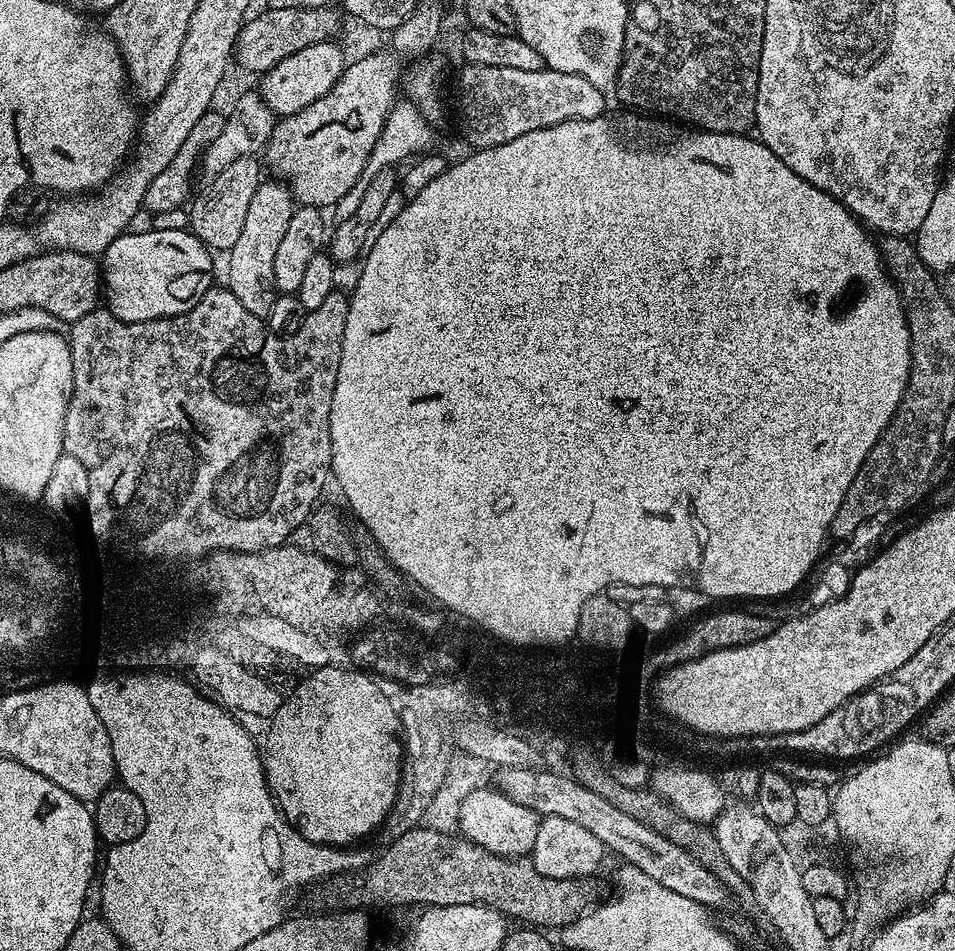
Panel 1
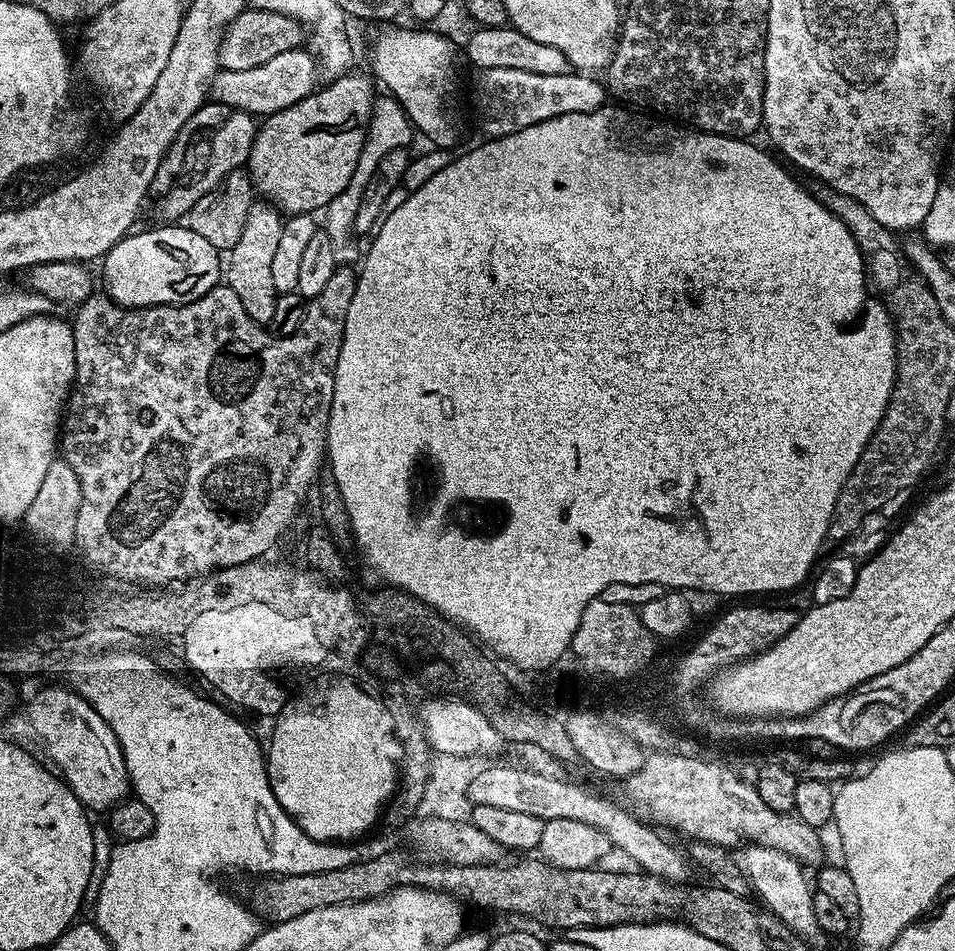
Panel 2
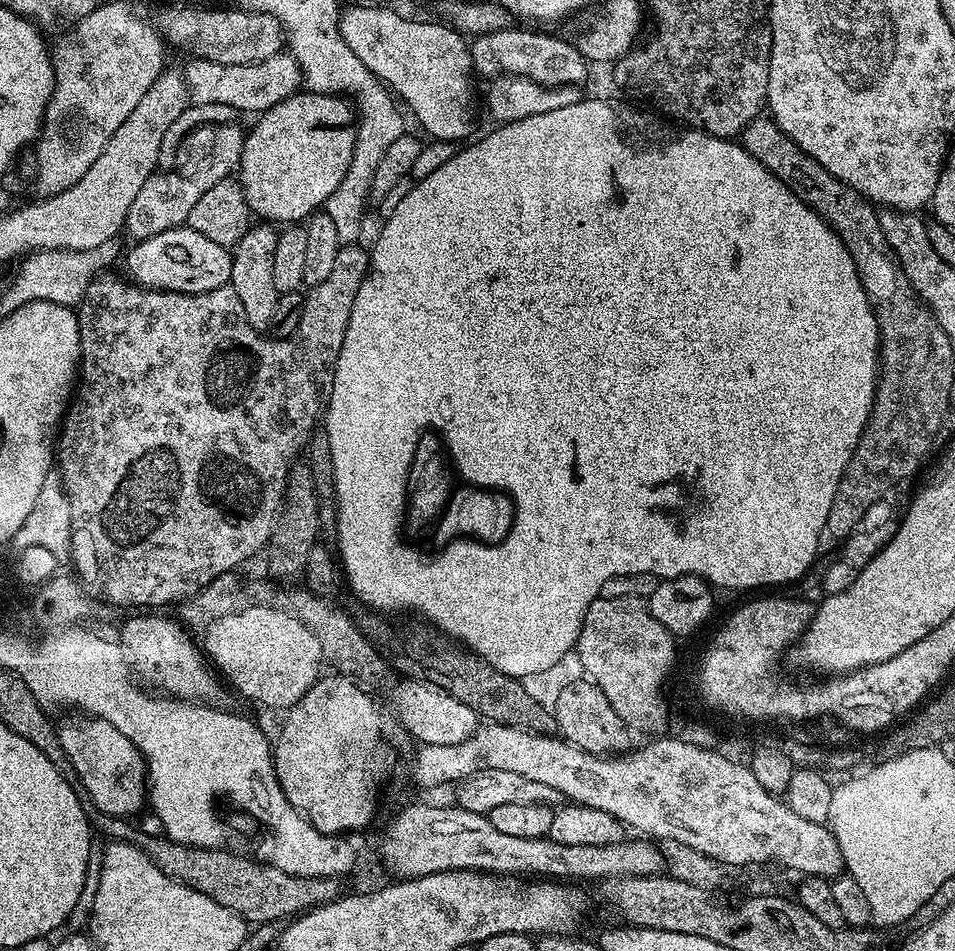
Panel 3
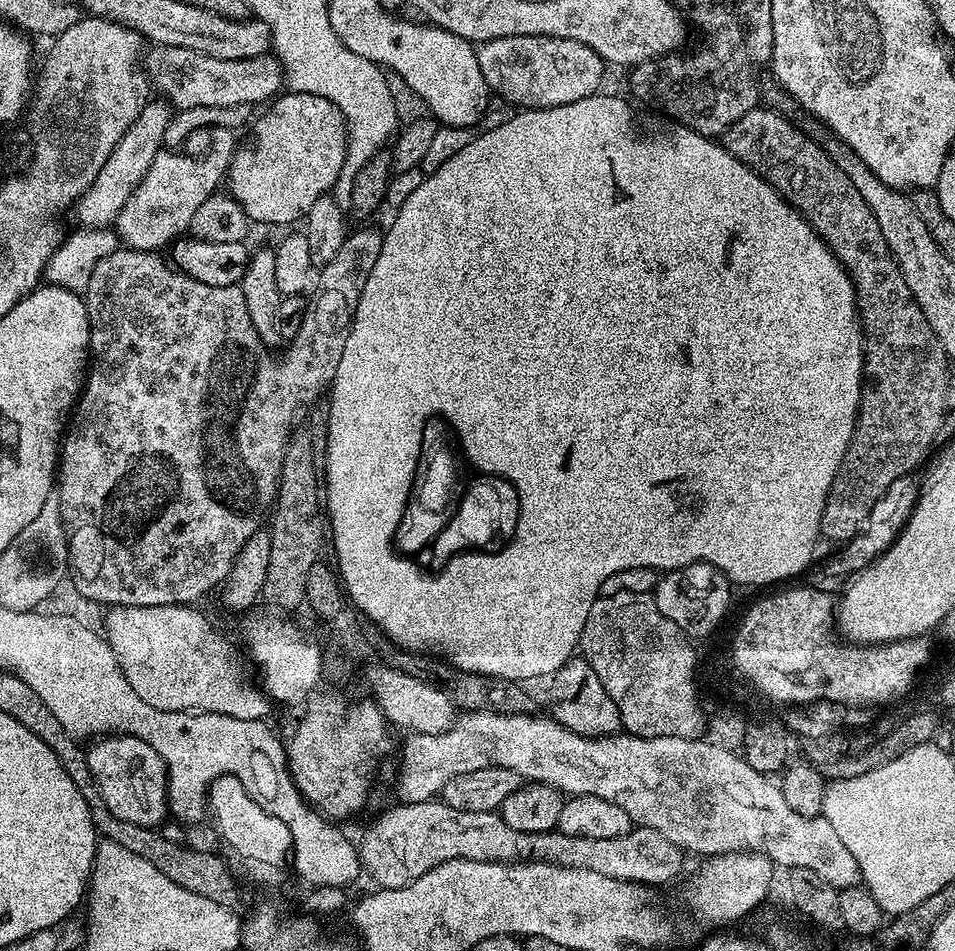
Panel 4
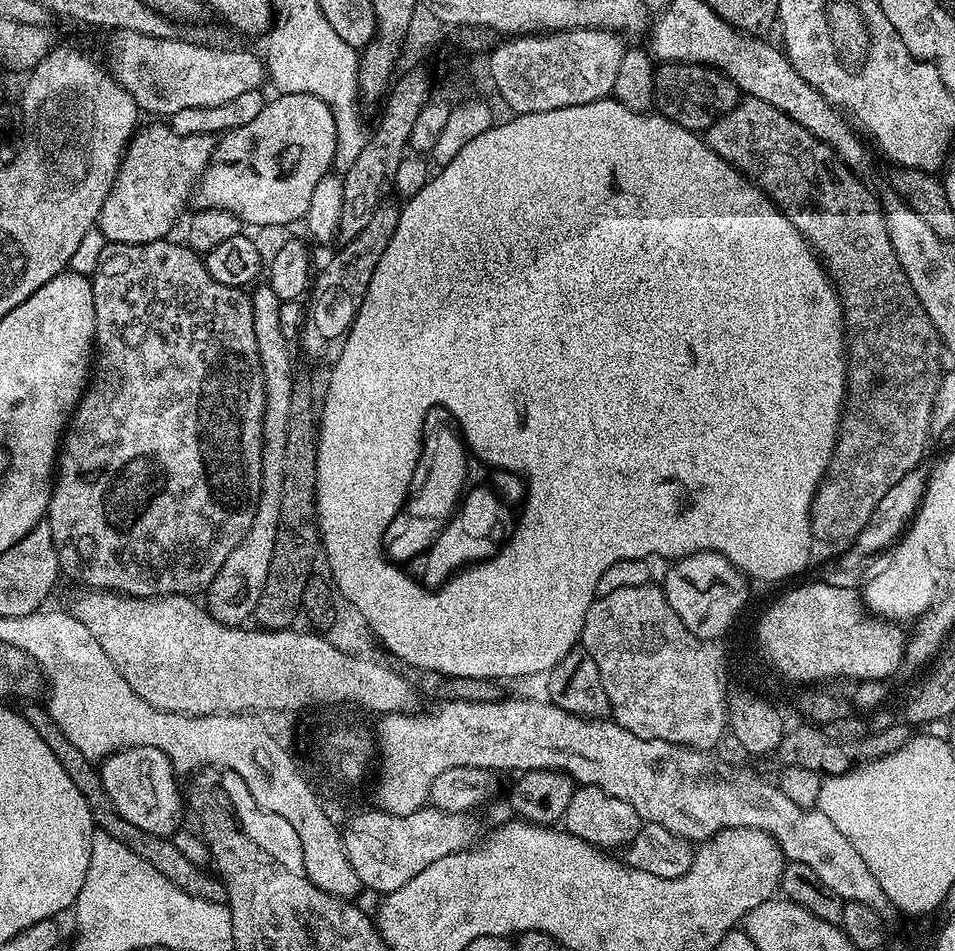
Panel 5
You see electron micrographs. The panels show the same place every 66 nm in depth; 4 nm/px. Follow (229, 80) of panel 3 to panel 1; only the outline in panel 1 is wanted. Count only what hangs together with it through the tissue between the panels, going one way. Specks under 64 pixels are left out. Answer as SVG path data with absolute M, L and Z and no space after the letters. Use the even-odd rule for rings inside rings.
M323 40L306 46L306 50L298 50L298 54L290 54L290 58L282 58L282 62L259 77L258 91L268 109L276 113L277 117L298 114L306 110L310 102L328 95L343 75L345 67L345 49L332 40Z

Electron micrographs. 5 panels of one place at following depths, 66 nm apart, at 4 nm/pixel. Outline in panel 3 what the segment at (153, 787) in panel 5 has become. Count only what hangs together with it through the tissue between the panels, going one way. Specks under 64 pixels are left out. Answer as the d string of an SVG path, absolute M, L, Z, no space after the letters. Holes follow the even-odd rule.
M88 714L76 715L80 716L70 717L58 729L62 750L67 763L76 771L79 787L90 794L97 812L117 818L132 818L135 812L143 813L148 795L148 765L144 763L142 753L110 722Z

